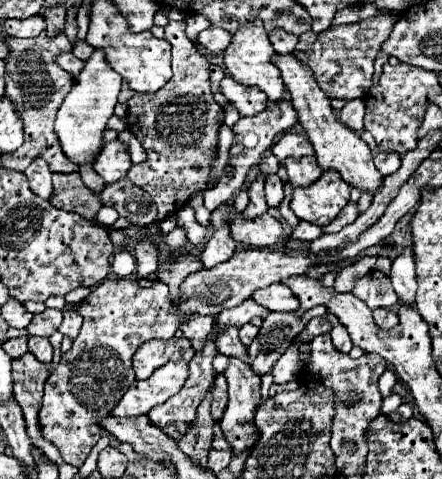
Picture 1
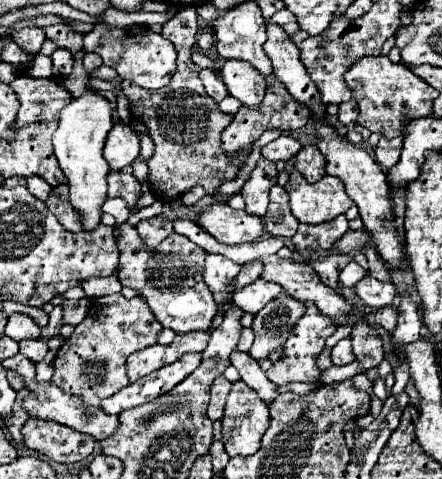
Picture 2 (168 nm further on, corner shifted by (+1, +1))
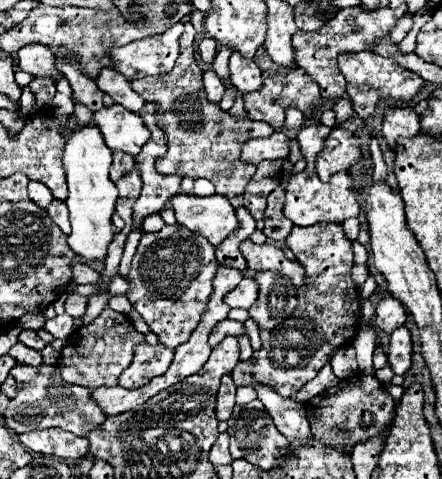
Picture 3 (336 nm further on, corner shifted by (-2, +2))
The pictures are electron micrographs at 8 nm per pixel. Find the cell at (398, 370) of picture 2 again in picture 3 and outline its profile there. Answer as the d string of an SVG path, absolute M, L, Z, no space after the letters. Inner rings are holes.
M406 325L398 327L390 337L388 363L396 375L406 375L406 371L412 365L412 337Z

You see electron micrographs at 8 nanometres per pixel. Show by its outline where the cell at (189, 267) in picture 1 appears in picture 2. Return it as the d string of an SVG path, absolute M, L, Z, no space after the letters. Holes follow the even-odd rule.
M123 224L115 232L119 234L115 240L121 252L119 282L137 290L137 294L145 298L155 320L159 320L163 328L171 328L175 334L207 330L217 314L213 294L203 282L203 260L207 252L177 232L171 232L155 248L145 246L135 226L131 224Z

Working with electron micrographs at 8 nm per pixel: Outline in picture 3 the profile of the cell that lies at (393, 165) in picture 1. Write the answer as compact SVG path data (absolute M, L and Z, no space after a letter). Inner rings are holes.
M388 109L384 115L382 137L386 145L394 151L398 139L416 137L420 133L420 117L412 109Z

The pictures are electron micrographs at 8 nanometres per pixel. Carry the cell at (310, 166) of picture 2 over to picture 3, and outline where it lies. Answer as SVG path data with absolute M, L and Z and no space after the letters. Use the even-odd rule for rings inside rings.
M332 129L322 151L316 157L316 173L320 181L328 181L334 173L350 169L360 159L360 141L346 129Z

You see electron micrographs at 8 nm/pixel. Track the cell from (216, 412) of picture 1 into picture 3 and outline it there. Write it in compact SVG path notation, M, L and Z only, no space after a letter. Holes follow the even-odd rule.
M224 375L220 389L218 389L218 399L216 399L218 421L228 421L234 405L236 405L236 385L234 385L230 375Z

